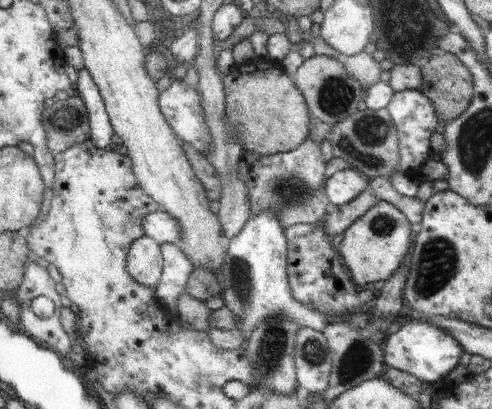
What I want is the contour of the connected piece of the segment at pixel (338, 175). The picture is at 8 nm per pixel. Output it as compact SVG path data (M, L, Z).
M349 169L340 170L330 176L324 192L328 194L328 202L336 207L351 203L360 192L365 192L368 188L369 181L355 169Z

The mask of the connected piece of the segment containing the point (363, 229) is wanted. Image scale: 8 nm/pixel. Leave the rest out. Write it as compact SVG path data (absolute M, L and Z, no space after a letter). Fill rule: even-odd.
M376 202L368 212L348 226L342 238L341 258L352 281L361 289L366 284L386 282L392 279L402 264L408 246L412 242L412 230L408 217L389 202Z

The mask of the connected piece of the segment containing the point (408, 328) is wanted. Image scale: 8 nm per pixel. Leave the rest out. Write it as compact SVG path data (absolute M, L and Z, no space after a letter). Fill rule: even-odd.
M407 317L396 330L388 333L383 342L385 365L412 374L424 386L434 382L443 384L448 374L456 368L463 347L450 332L436 328L436 324Z

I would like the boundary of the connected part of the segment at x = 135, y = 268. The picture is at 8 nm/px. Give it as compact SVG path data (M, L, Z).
M140 236L128 252L127 270L143 286L156 289L163 270L161 246L148 236Z

